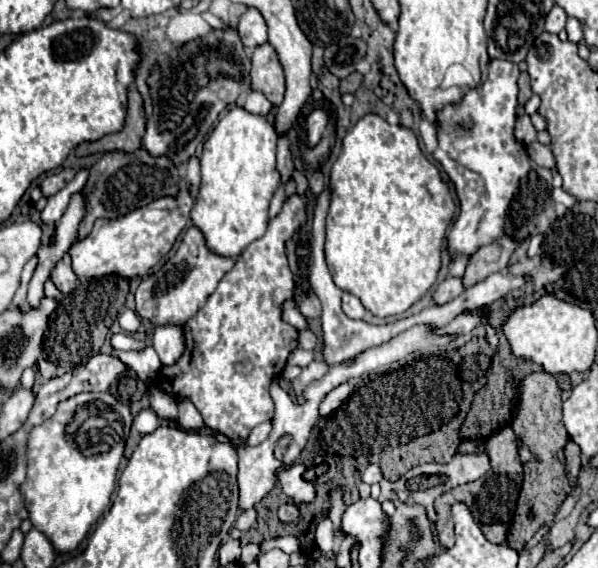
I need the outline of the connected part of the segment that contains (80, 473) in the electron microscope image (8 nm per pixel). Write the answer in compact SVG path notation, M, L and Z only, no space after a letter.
M109 392L79 394L61 402L57 406L55 416L45 420L41 426L33 428L33 432L29 434L27 480L21 486L23 496L25 496L25 506L29 510L29 520L33 522L33 526L39 528L59 552L75 550L79 542L87 536L91 526L105 512L105 508L109 506L113 488L115 488L119 462L123 458L125 444L109 444L109 446L101 444L99 448L91 446L87 450L81 450L77 442L67 438L65 428L73 420L77 406L85 402L93 402L93 400L101 400L107 406L113 406L115 412L123 414L123 426L125 426L123 440L125 440L131 426L131 412L125 404L121 404Z

